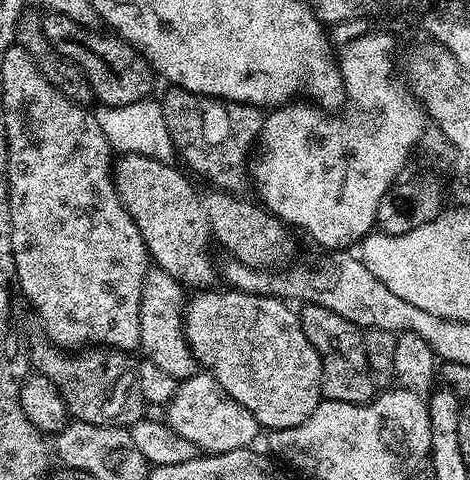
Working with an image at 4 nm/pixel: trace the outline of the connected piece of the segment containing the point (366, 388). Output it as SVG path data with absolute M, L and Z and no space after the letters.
M314 303L304 304L299 318L303 333L307 333L307 341L311 341L315 353L319 353L322 396L349 403L366 403L373 399L375 376L367 361L362 328L347 321L347 317L339 317L339 313Z

